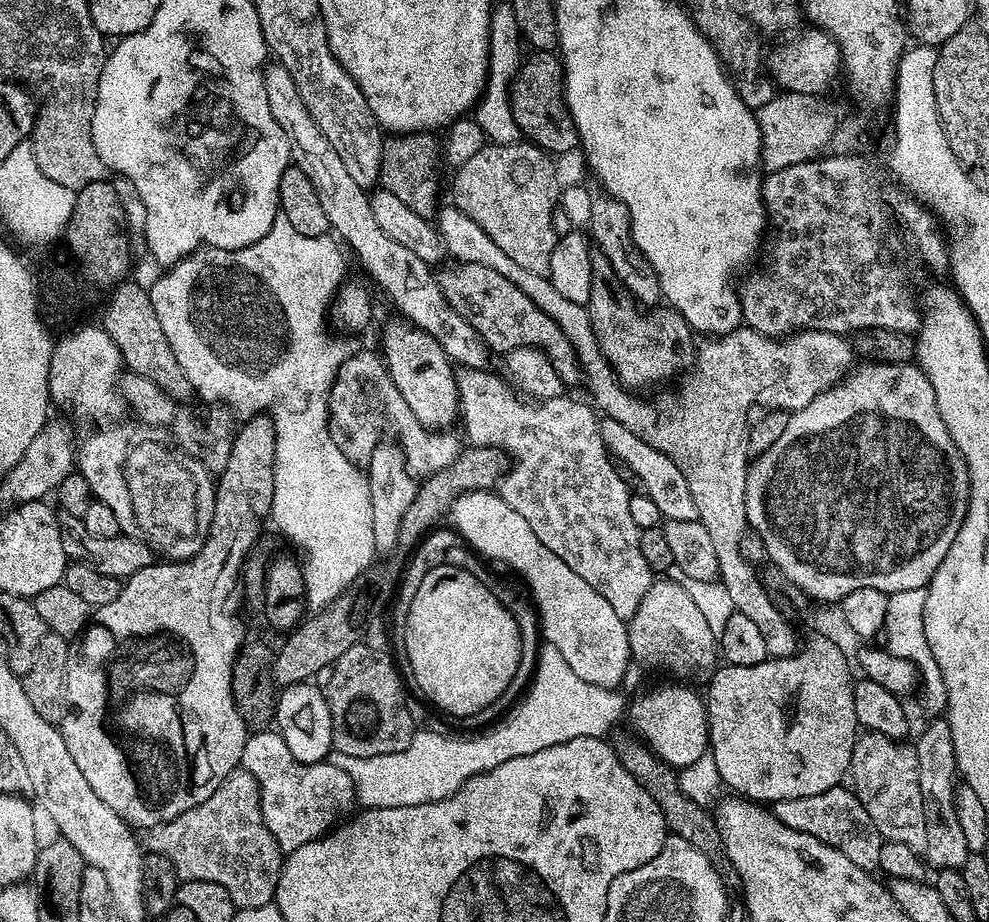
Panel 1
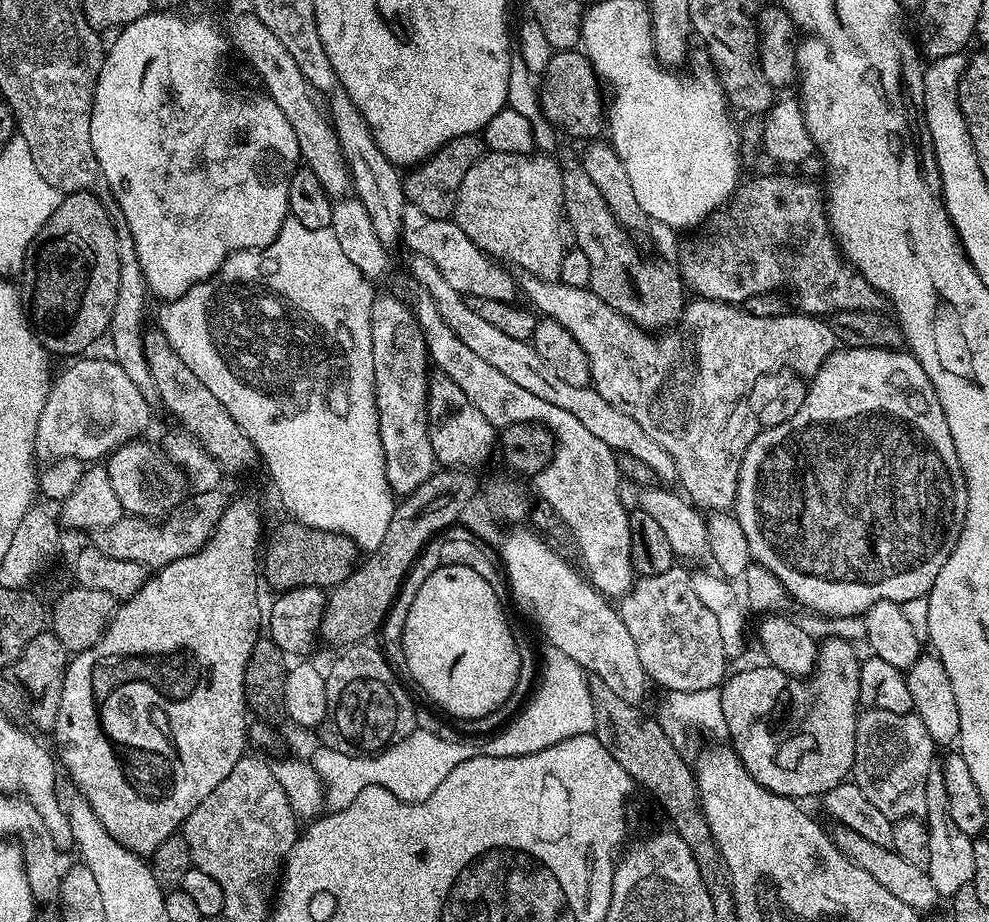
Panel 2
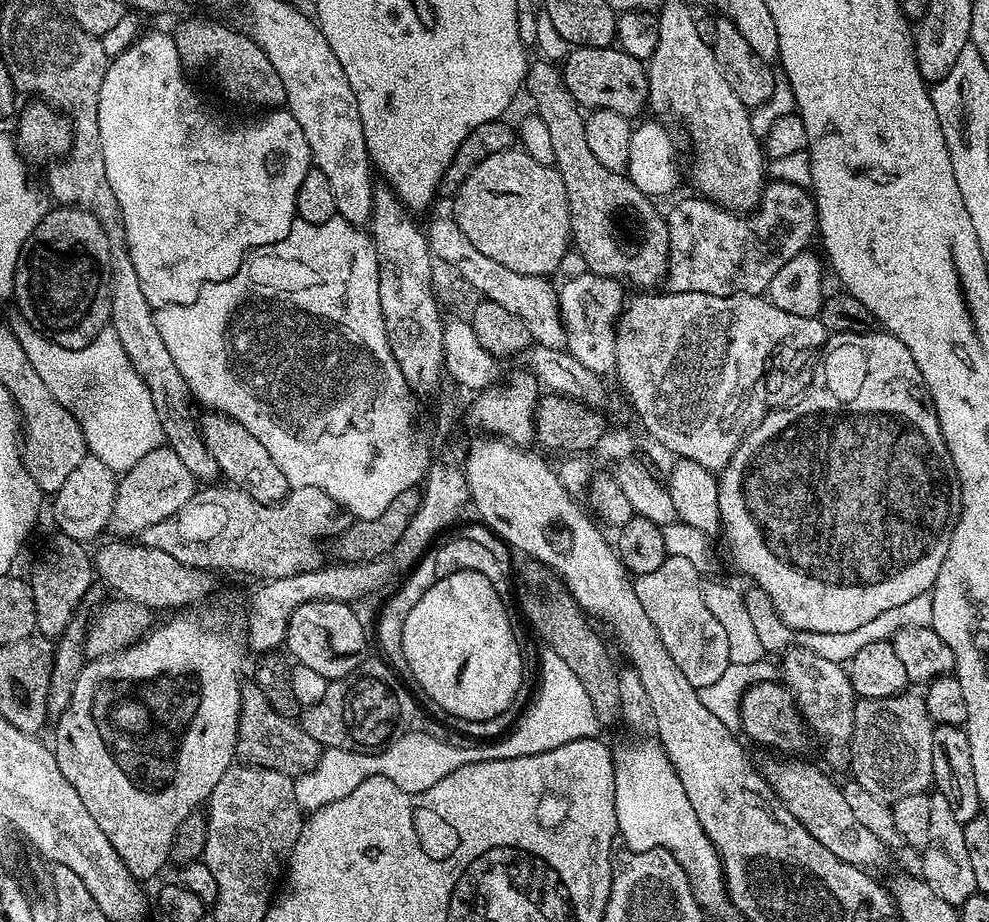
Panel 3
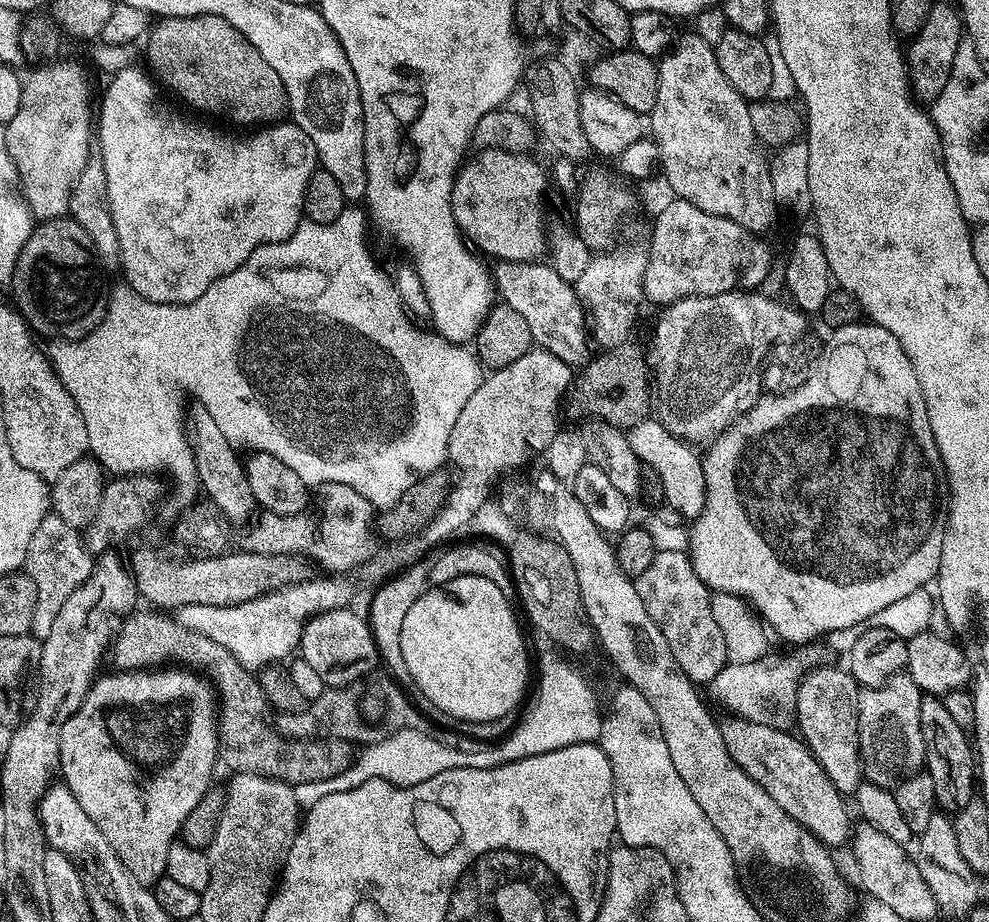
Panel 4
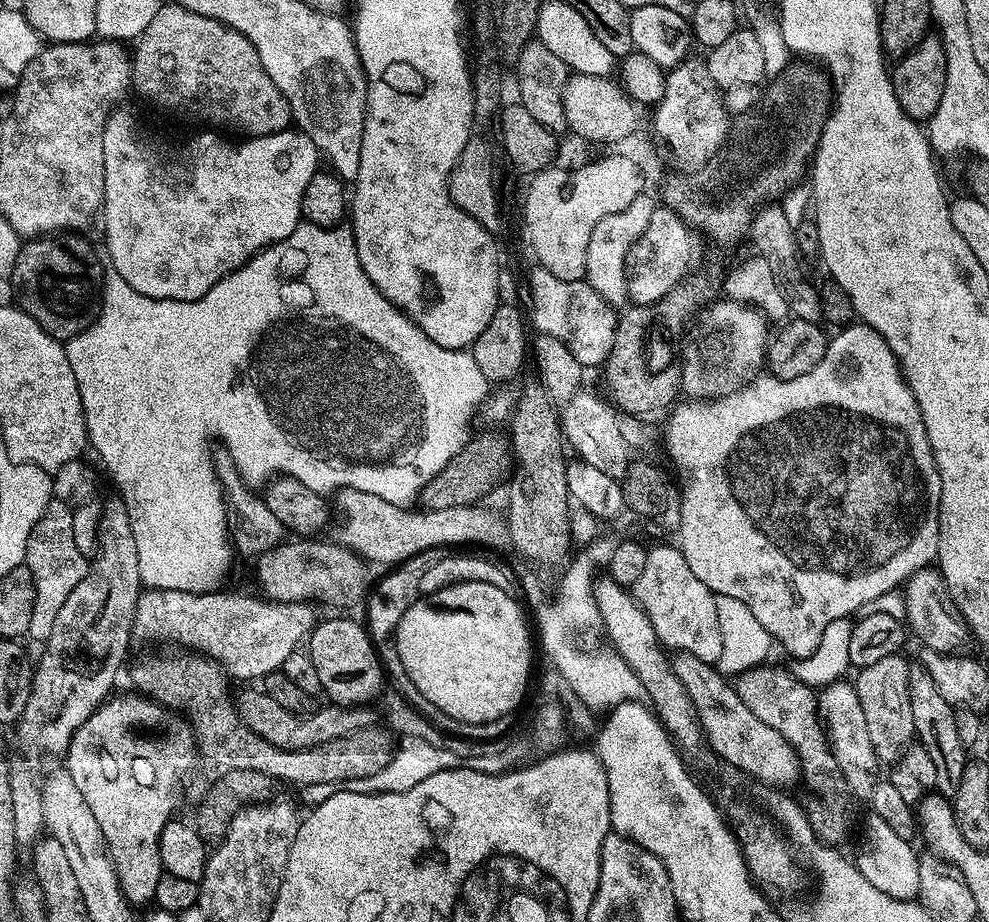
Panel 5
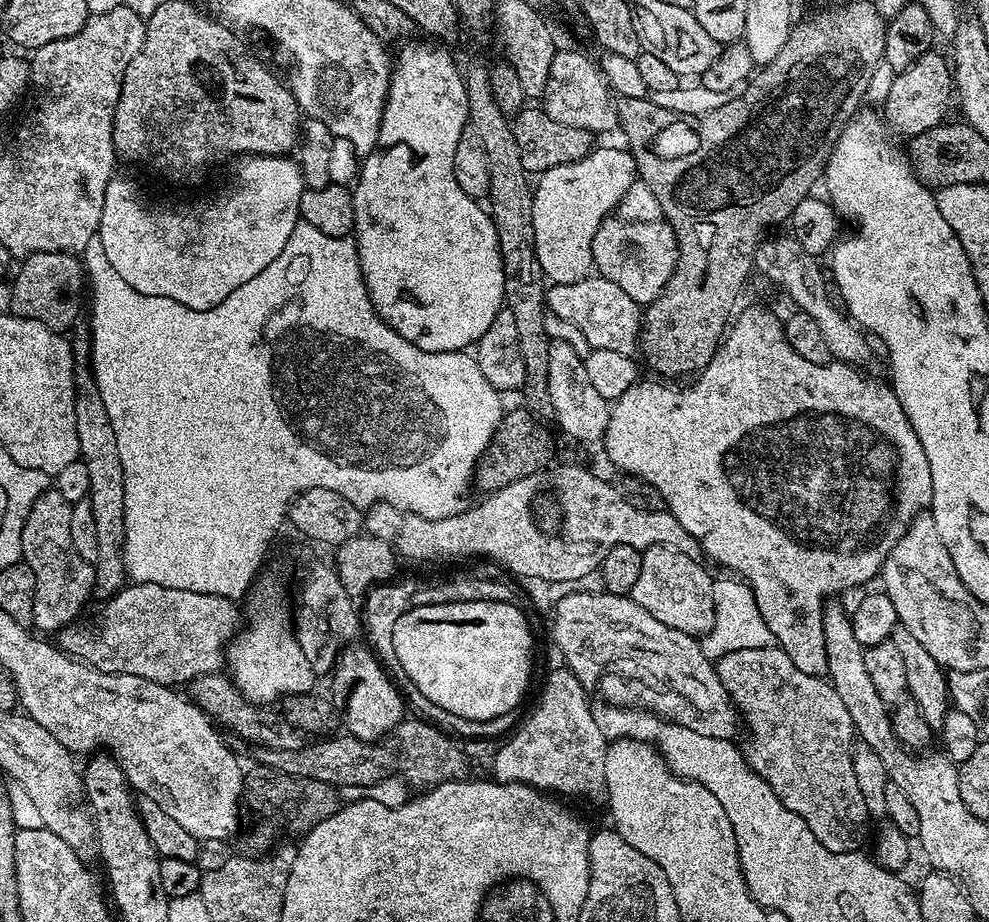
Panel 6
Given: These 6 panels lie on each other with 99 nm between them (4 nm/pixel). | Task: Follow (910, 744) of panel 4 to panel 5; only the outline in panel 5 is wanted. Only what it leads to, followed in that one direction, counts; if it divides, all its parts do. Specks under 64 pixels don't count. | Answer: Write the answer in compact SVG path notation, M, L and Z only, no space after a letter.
M897 654L881 658L878 662L874 662L872 666L861 668L855 673L856 680L854 679L854 687L856 693L858 694L858 702L862 702L862 714L866 717L866 731L870 733L870 742L874 745L874 754L879 760L881 760L881 762L895 762L899 760L905 748L907 748L909 744L913 743L914 737L916 736L916 727L914 726L914 710L910 710L910 682L908 681L908 670L910 664L909 661L904 661L902 657L903 655Z

